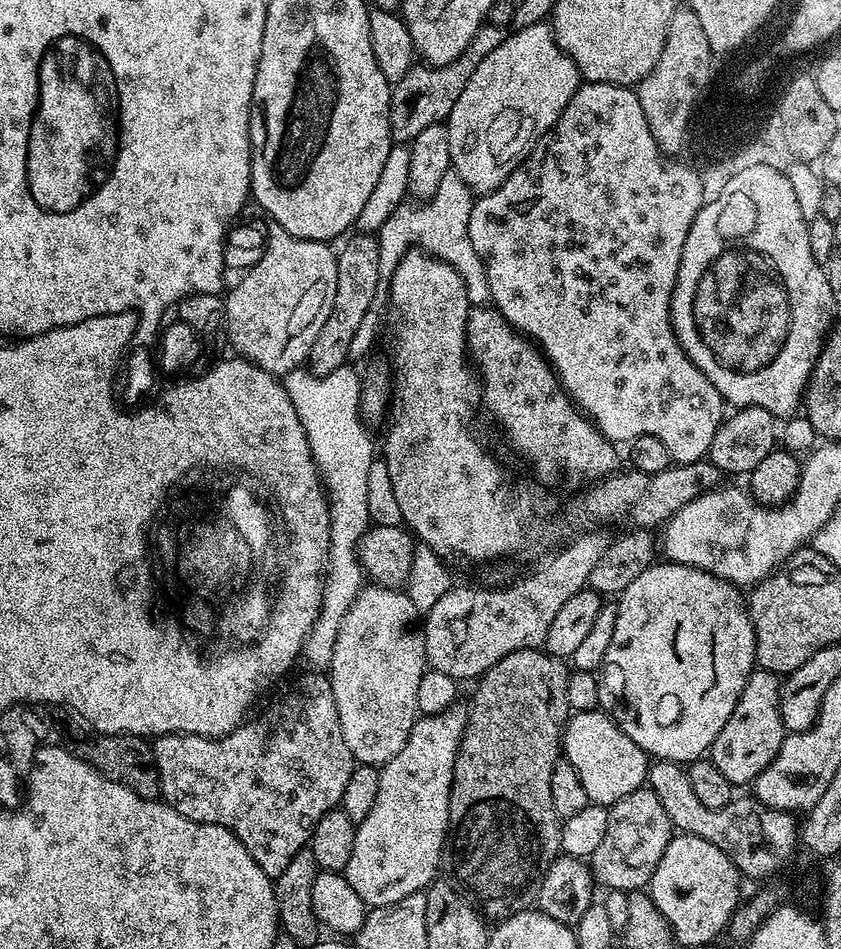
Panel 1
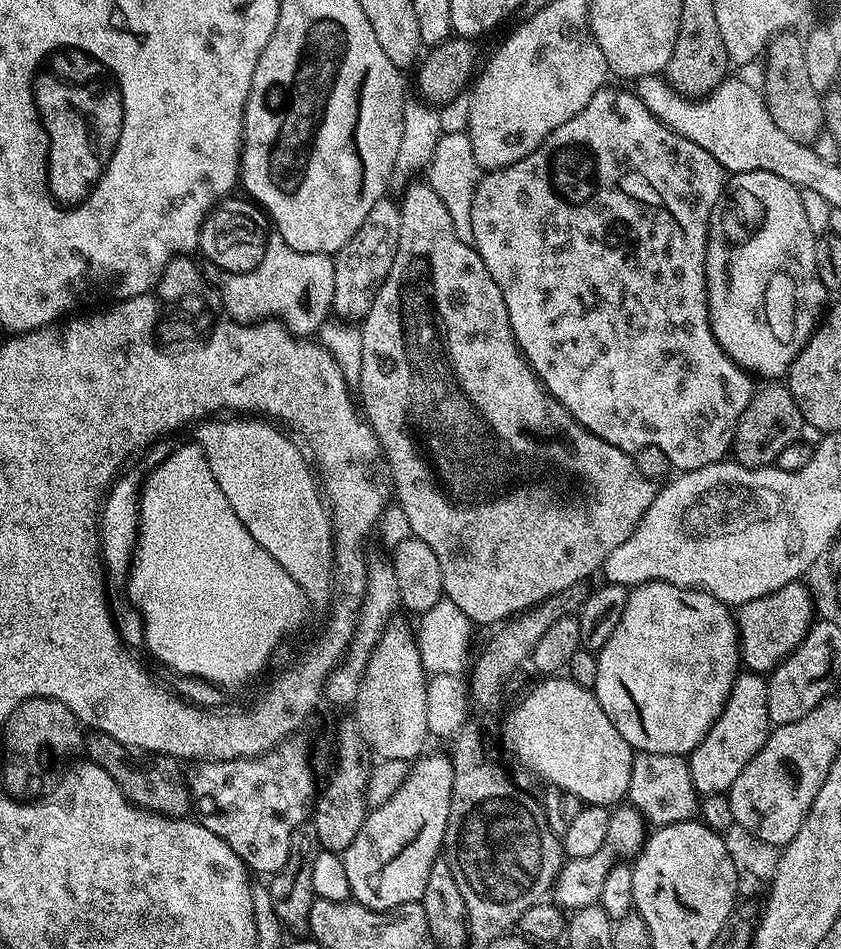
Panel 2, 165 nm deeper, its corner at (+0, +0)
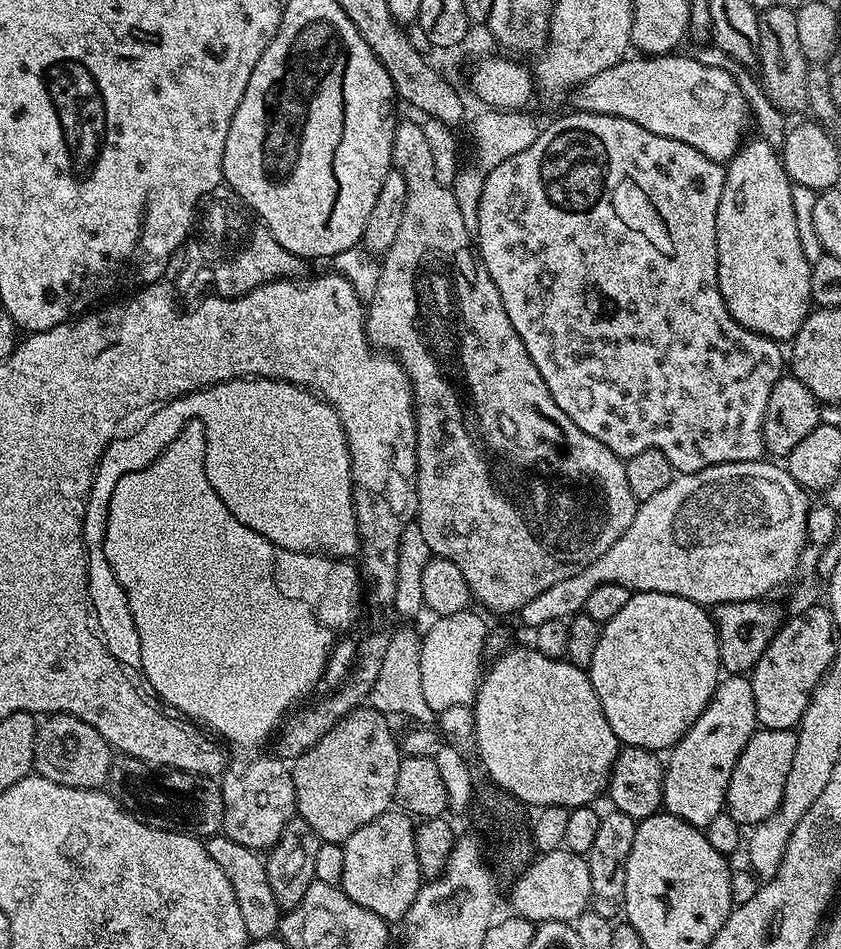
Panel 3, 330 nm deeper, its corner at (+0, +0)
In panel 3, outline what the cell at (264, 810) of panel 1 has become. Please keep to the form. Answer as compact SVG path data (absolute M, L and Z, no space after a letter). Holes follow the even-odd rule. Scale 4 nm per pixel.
M279 758L248 760L245 764L225 767L220 780L224 803L223 835L242 842L242 846L267 850L278 842L282 830L296 810L294 782L289 765Z

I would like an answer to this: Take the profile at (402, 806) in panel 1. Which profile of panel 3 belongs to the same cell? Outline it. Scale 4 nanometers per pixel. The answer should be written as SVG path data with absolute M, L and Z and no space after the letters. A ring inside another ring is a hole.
M400 810L383 812L374 818L374 822L362 826L362 830L354 830L343 846L346 859L339 887L350 899L358 902L358 906L366 906L366 910L382 919L403 921L422 883L413 817Z

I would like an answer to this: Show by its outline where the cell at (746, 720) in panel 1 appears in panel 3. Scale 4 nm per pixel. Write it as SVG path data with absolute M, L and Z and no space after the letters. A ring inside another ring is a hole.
M728 674L717 684L706 710L698 714L698 718L690 726L690 730L681 740L673 744L666 756L664 764L664 799L663 807L671 816L682 818L688 824L703 829L718 813L725 811L728 798L730 774L742 754L746 750L746 742L758 731L756 711L754 710L754 690L751 679L744 674Z

